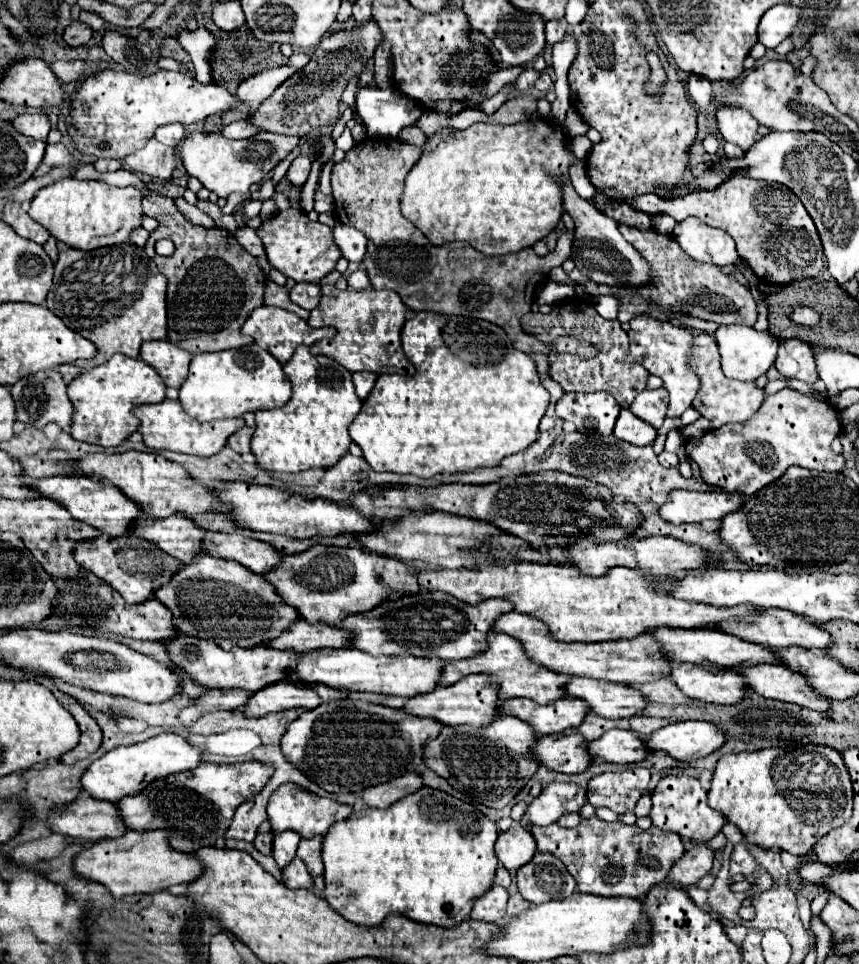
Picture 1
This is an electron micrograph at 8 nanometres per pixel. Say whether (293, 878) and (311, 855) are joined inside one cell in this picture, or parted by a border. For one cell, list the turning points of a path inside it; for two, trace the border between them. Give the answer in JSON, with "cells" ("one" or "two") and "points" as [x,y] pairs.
{"cells":"two","points":[[296,855],[306,864],[307,870],[309,871],[310,877],[312,878],[314,884],[314,890]]}

